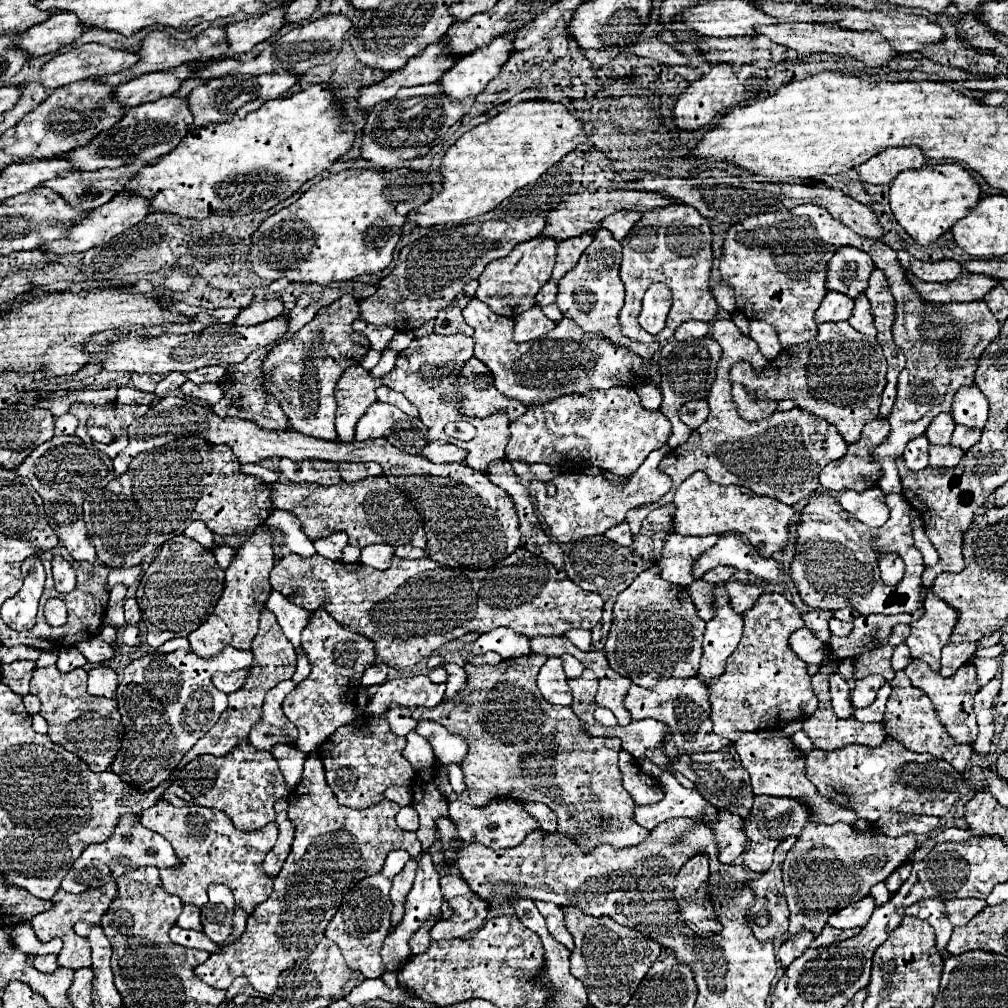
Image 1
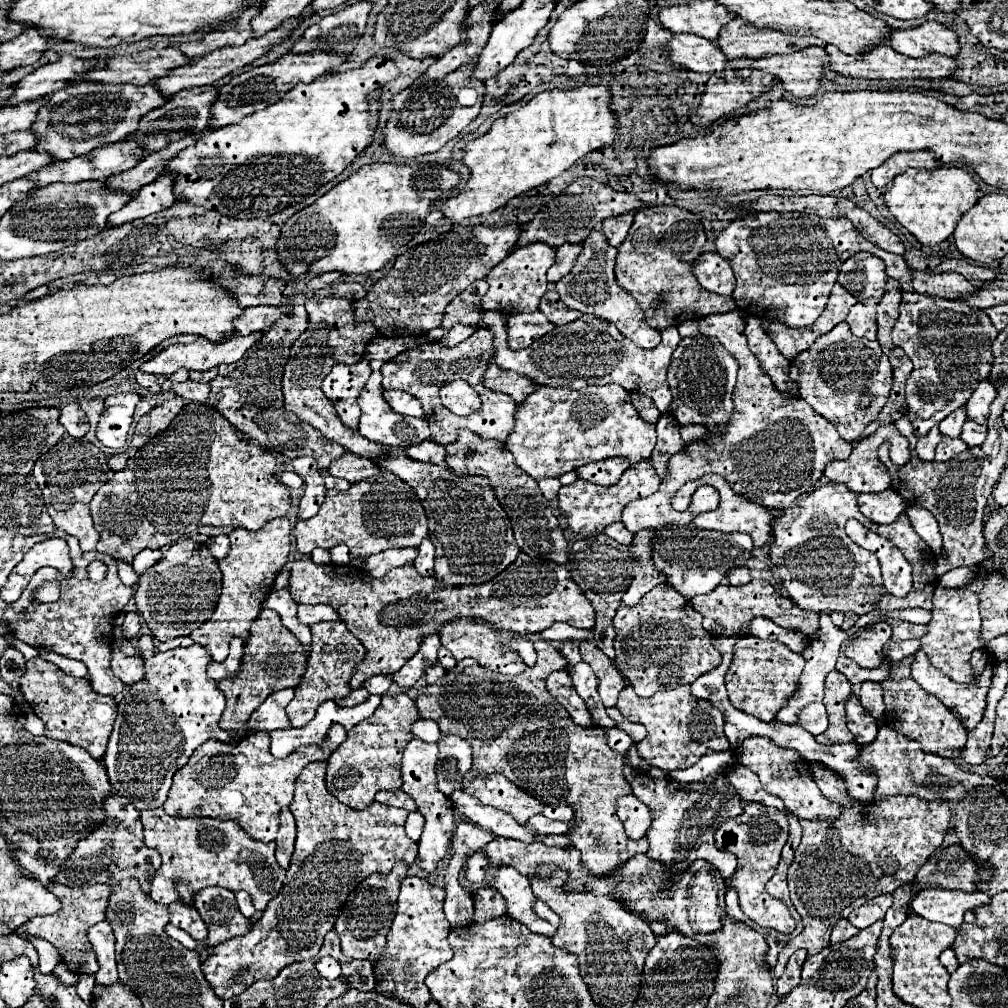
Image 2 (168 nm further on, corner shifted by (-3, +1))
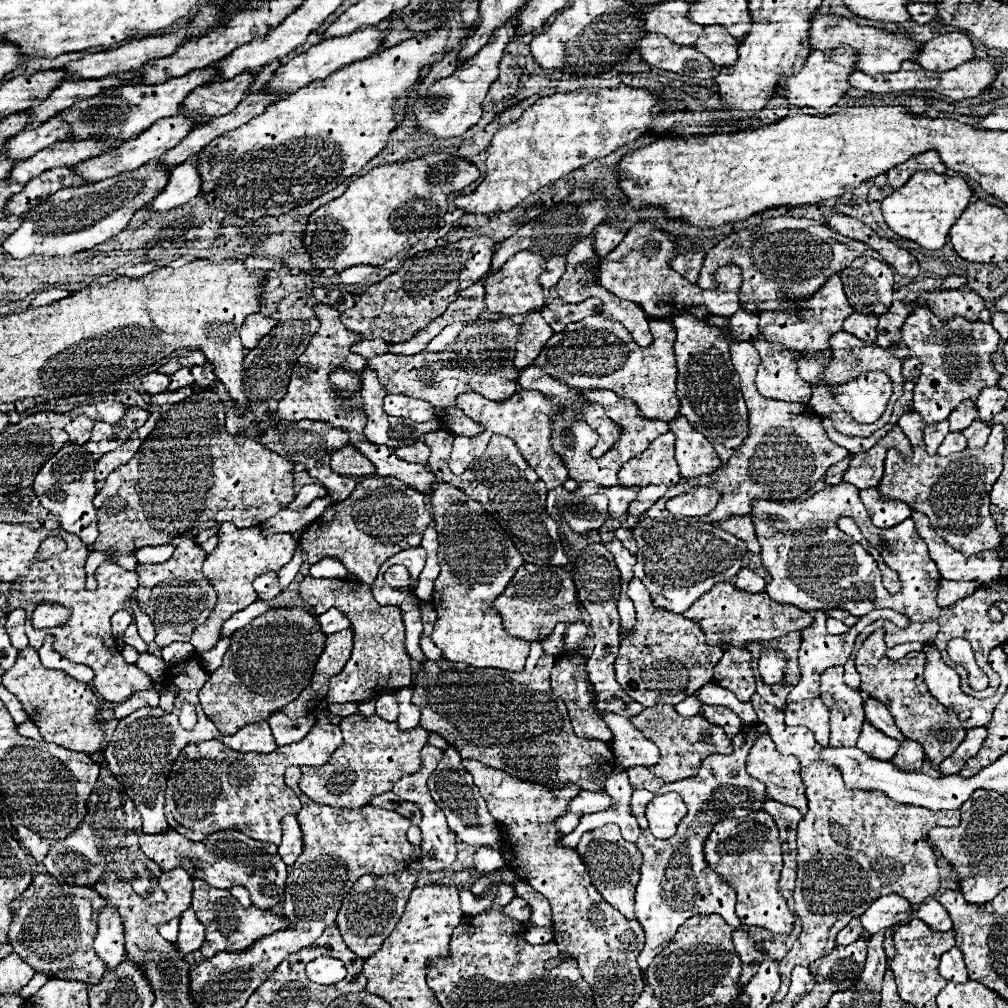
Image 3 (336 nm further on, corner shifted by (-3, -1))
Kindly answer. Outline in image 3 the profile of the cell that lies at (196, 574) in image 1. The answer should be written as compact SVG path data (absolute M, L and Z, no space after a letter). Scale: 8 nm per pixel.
M184 539L178 543L174 557L160 565L138 565L138 589L136 599L138 607L152 619L156 627L156 643L166 647L174 641L190 641L192 631L206 621L212 613L214 603L218 599L216 589L210 581L206 581L202 573L202 563L206 559L206 551L194 541Z

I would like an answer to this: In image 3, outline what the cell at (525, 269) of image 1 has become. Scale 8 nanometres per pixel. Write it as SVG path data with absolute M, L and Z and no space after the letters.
M520 251L514 257L510 257L502 269L496 273L490 273L484 279L486 289L486 309L490 313L502 313L502 315L524 315L528 311L538 311L544 307L544 287L538 283L540 273L546 269L546 261L530 251Z

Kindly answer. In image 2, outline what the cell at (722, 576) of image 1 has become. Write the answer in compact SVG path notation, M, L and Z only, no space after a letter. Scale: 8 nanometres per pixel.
M736 567L736 569L732 569L728 573L728 581L730 581L730 585L746 585L746 583L750 583L752 581L750 579L750 569L748 567Z

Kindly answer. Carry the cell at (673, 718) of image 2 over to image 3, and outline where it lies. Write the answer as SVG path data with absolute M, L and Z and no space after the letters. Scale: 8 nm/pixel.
M654 705L646 707L642 713L636 717L630 717L630 723L644 733L646 739L656 743L660 749L660 761L652 765L652 773L666 783L684 779L684 777L694 777L698 773L698 767L704 757L710 753L732 753L732 743L728 737L724 737L724 729L718 725L712 725L704 721L704 717L694 715L694 717L680 717L672 705Z

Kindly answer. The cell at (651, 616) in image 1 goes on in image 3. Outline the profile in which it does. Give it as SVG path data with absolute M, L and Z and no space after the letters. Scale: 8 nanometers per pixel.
M632 579L628 597L636 607L636 625L630 631L622 629L620 633L620 651L614 669L616 681L622 685L622 689L634 701L650 707L656 703L676 705L710 683L714 667L722 657L722 649L710 647L704 641L700 625L682 615L668 613L666 609L656 609L648 589L638 579Z

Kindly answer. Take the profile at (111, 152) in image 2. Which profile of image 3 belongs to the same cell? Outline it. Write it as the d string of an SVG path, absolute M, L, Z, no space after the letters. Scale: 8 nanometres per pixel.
M176 115L176 117L168 117L168 119L160 119L156 121L156 125L152 125L152 129L146 129L144 133L140 133L140 137L124 141L120 147L110 149L108 153L100 153L100 157L92 157L92 161L82 161L80 165L74 165L74 173L82 177L84 183L96 183L100 179L108 179L108 177L116 177L124 171L132 171L138 169L142 165L146 165L152 159L162 157L168 149L176 147L180 139L184 139L188 135L188 131L194 127L192 115L184 117L184 115Z

